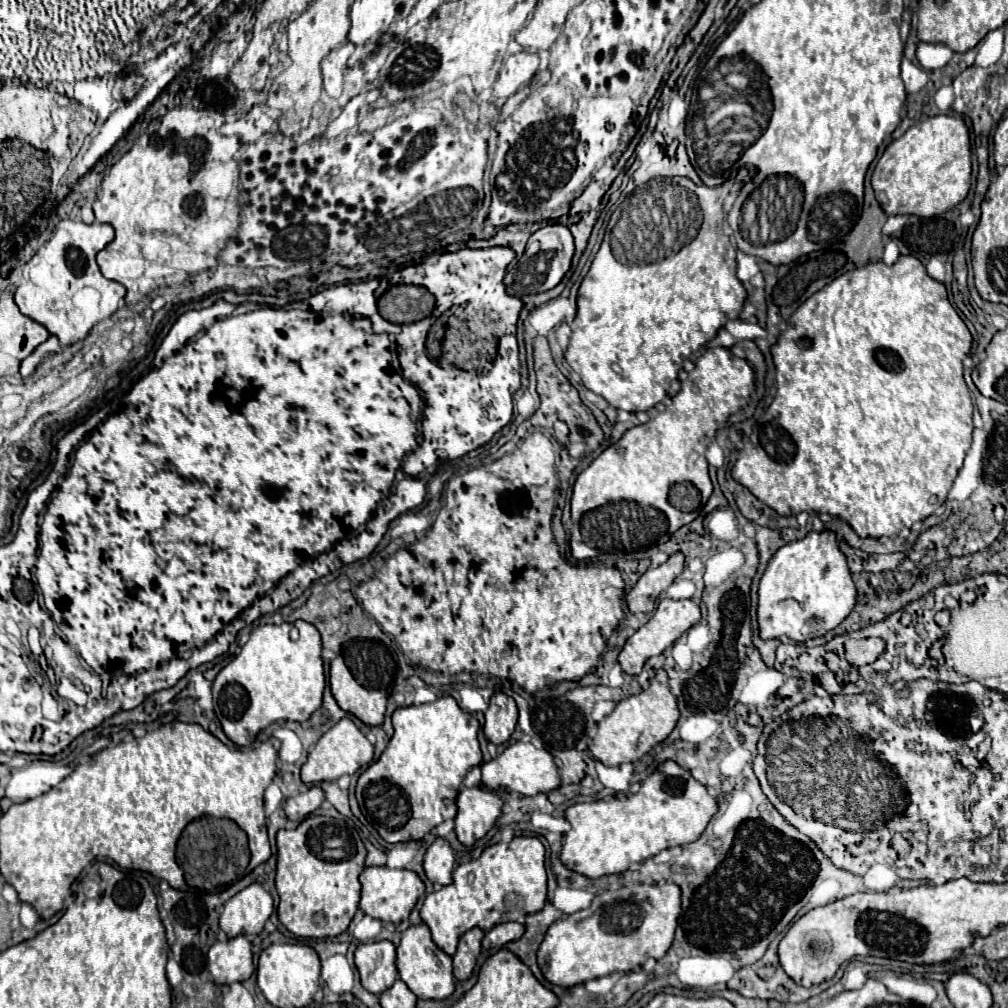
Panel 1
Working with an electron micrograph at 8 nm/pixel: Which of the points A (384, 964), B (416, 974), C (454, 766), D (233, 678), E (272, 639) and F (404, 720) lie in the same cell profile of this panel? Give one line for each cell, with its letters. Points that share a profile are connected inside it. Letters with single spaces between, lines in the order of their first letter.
A
B
C F
D E

